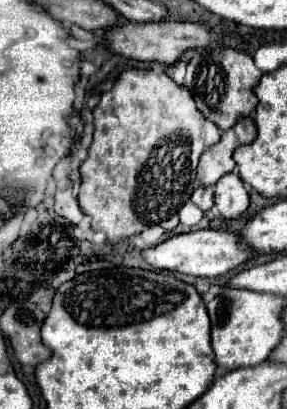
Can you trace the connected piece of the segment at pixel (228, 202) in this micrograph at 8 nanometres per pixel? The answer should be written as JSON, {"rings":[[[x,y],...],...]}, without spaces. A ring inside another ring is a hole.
{"rings":[[[230,172],[216,182],[214,206],[224,218],[236,218],[248,208],[248,192],[236,172]]]}

